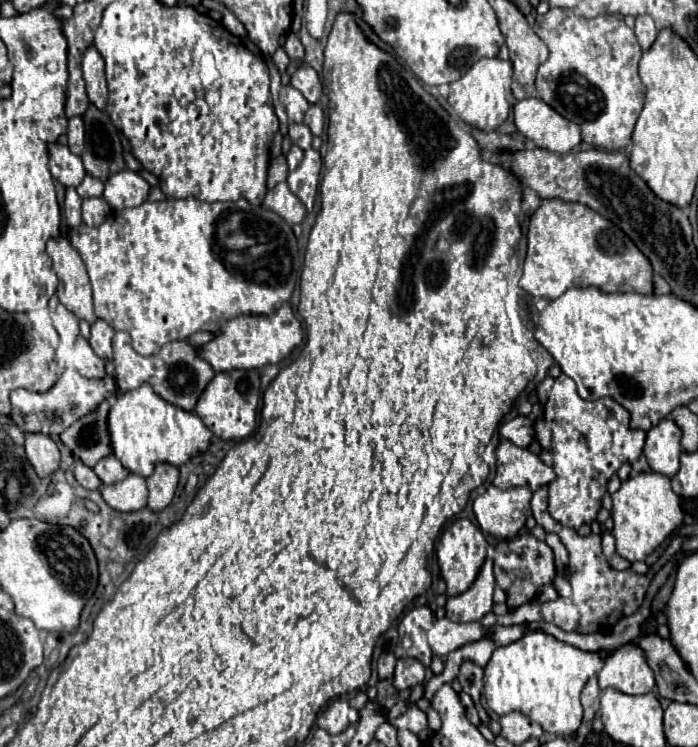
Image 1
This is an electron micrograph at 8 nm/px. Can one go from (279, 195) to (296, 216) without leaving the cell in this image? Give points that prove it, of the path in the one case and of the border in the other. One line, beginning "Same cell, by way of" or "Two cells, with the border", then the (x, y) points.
Same cell, by way of (283, 211)

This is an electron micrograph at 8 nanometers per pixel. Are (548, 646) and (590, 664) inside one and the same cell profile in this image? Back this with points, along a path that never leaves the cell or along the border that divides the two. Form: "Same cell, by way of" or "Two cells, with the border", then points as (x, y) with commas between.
Same cell, by way of (558, 649)

